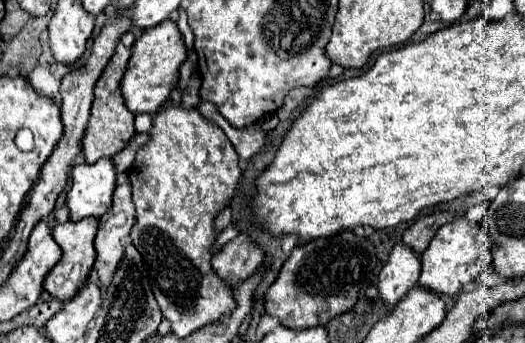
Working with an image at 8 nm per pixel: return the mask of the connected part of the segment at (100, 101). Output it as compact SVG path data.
M132 31L124 33L116 45L114 55L110 57L108 65L104 67L100 79L96 81L96 89L94 89L94 101L92 101L92 109L90 109L90 121L82 139L82 153L86 157L88 163L96 163L100 157L112 157L116 155L120 149L126 147L128 139L134 135L134 115L124 107L122 101L122 93L120 93L120 79L124 73L124 67L130 59L130 49L134 43L134 35Z

